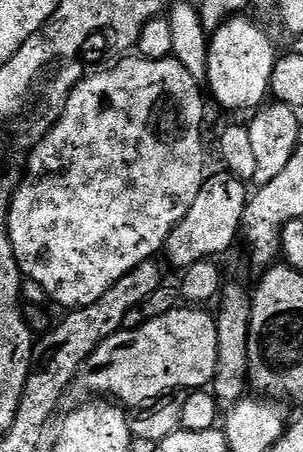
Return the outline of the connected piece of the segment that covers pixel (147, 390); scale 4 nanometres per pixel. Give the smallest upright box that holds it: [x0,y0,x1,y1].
[75,306,217,406]

